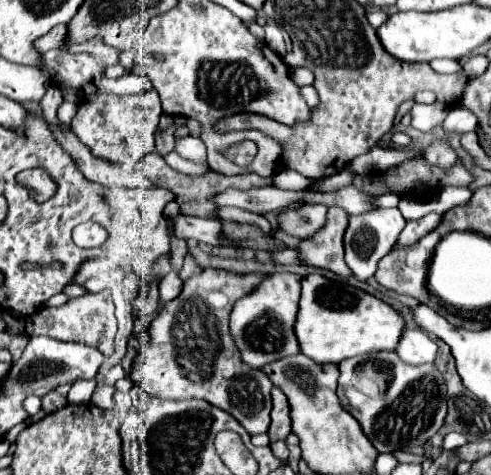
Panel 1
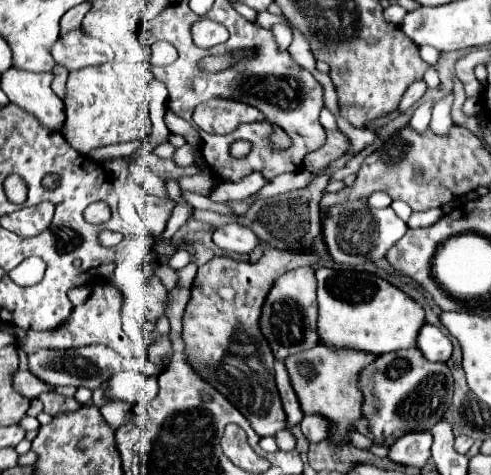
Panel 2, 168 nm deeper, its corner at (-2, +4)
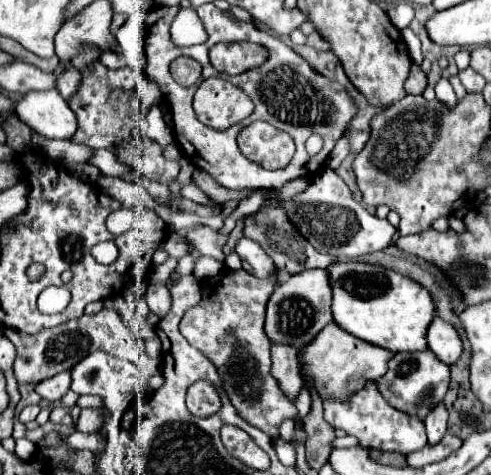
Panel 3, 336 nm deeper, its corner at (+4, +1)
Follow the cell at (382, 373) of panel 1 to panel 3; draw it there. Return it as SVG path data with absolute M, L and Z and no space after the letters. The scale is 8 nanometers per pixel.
M399 352L389 360L389 370L385 376L381 376L377 382L377 388L383 392L385 400L393 404L393 408L401 412L415 414L417 418L425 418L433 406L443 402L447 386L449 386L449 366L439 362L433 352Z

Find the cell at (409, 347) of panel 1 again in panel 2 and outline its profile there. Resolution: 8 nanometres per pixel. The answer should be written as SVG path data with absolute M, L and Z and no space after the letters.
M425 323L423 329L419 331L417 347L423 351L423 355L429 361L447 361L453 353L453 345L449 337L437 325L431 323Z

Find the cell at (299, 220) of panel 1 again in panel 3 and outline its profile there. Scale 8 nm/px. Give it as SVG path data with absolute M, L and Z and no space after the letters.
M273 198L267 202L265 208L261 208L255 214L249 214L245 218L245 226L243 226L243 236L255 240L261 248L265 248L265 252L269 252L271 260L277 264L279 270L285 270L289 274L297 274L309 268L327 268L331 262L335 262L333 256L325 256L321 252L317 252L299 232L293 224L289 224L289 216L285 216L285 210L279 206L279 200Z

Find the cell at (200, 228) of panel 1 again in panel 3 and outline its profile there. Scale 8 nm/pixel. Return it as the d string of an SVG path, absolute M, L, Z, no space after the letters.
M241 238L235 244L235 252L239 254L239 258L243 262L243 268L253 276L267 278L277 270L273 260L263 252L263 248L259 248L259 244L249 240L249 238Z

